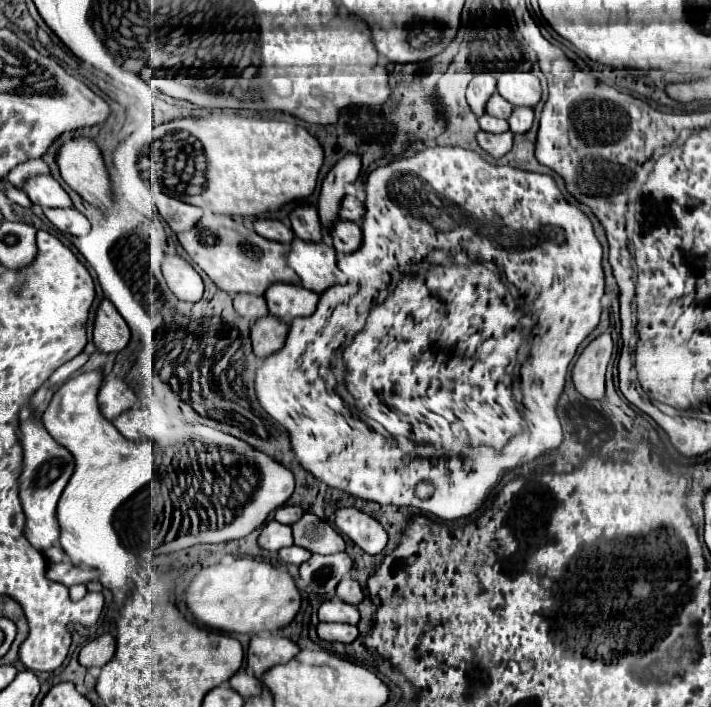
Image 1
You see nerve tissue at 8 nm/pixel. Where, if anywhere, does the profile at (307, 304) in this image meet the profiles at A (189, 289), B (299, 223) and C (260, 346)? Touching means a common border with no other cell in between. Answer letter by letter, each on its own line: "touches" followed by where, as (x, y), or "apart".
A: apart
B: apart
C: touches (278, 317)

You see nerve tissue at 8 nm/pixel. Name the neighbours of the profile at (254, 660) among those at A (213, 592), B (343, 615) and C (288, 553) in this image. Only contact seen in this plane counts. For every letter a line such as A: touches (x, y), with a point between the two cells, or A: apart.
A: touches (266, 633)
B: apart
C: apart

